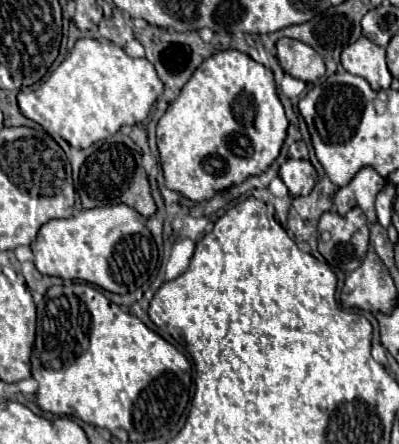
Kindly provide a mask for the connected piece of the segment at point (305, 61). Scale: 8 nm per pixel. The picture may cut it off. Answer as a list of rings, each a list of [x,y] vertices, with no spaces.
[[[293,38],[277,40],[277,60],[287,74],[303,82],[317,82],[326,73],[323,58],[311,46]]]

